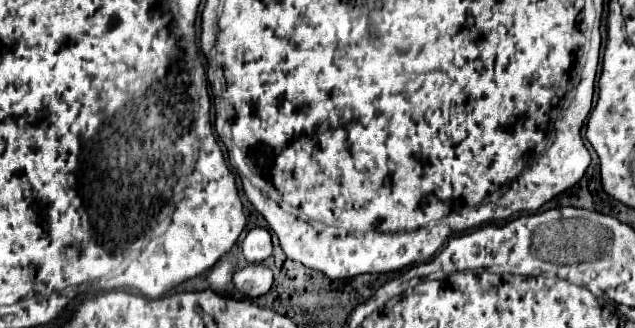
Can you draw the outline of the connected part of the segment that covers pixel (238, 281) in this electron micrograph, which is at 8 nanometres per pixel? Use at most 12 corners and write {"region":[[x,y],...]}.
{"region":[[248,264],[234,274],[234,286],[250,298],[272,286],[272,270]]}

